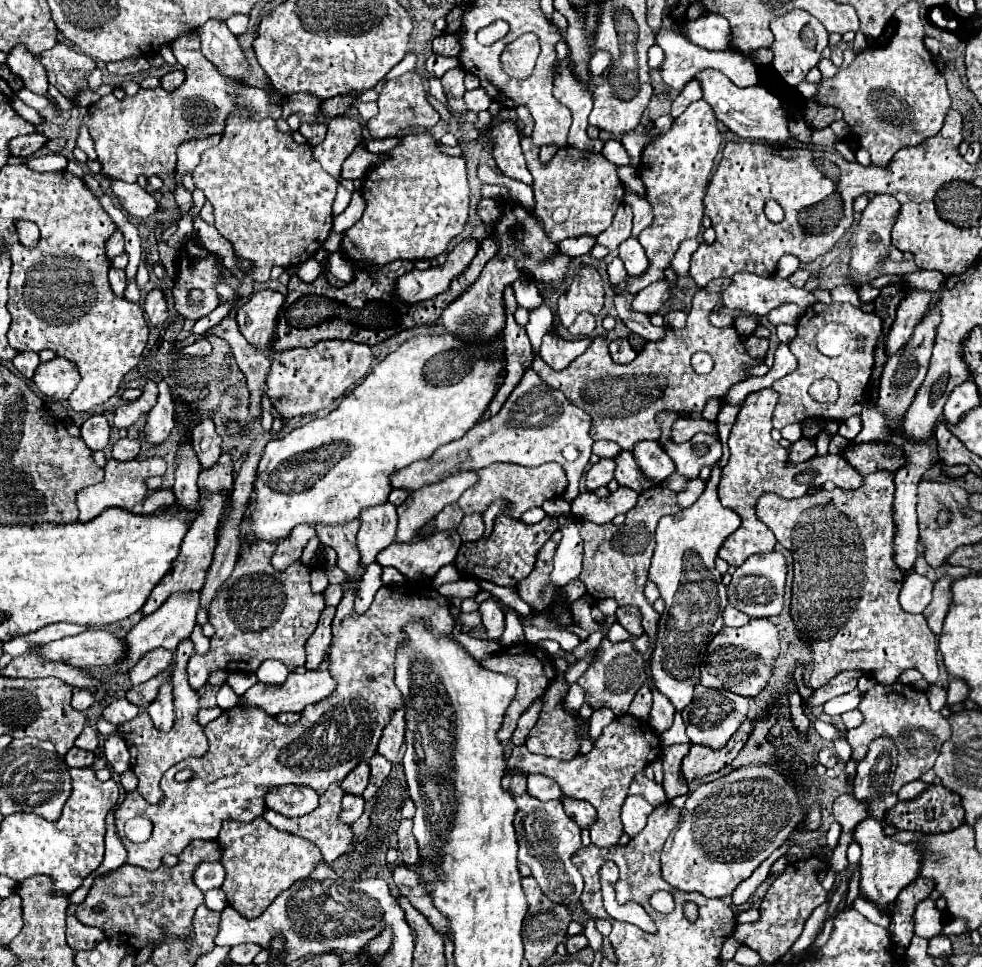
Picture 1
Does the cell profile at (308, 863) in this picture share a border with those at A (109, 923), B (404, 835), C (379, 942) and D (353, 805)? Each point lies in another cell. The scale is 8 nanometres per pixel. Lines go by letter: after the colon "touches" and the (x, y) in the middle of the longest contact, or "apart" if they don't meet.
A: touches (222, 849)
B: apart
C: apart
D: apart

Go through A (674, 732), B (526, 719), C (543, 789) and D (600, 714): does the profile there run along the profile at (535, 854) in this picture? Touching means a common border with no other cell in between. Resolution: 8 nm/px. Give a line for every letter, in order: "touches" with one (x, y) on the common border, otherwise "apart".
A: apart
B: apart
C: touches (542, 799)
D: apart

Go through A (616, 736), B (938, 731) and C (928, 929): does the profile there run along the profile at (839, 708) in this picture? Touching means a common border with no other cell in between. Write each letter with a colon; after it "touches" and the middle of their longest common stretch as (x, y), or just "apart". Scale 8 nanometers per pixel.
A: apart
B: touches (861, 700)
C: apart

